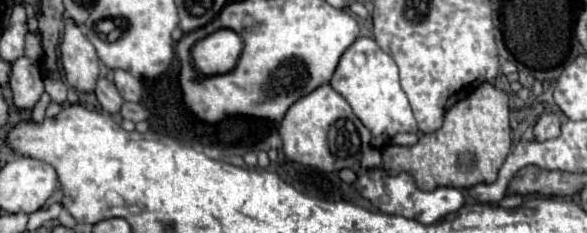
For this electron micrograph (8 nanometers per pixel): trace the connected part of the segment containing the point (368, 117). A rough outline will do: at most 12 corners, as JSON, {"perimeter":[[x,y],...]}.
{"perimeter":[[360,36],[330,86],[386,146],[418,132],[398,66]]}

